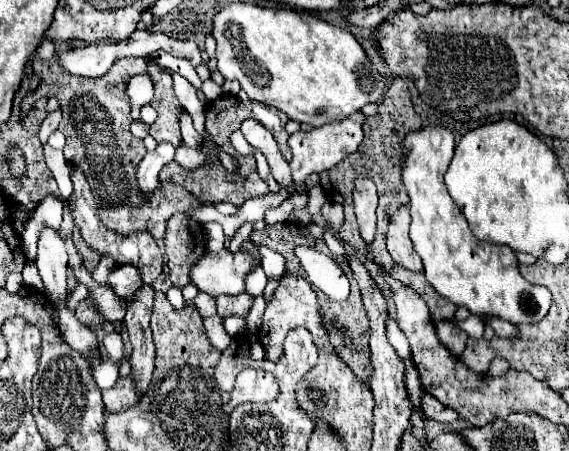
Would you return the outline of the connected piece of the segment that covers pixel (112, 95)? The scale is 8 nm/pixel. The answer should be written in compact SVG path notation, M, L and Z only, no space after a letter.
M36 57L32 63L32 73L38 75L40 87L38 97L56 97L62 109L62 121L60 131L66 135L64 145L64 157L70 161L70 149L82 149L74 165L86 175L90 189L96 197L98 213L102 223L120 235L128 235L138 229L146 229L154 235L154 239L162 239L162 229L166 217L170 217L176 211L190 209L196 205L194 195L190 195L182 187L168 185L168 203L160 207L152 207L138 195L136 185L136 169L142 161L146 147L142 139L136 139L130 133L128 121L132 121L130 115L130 97L126 93L126 87L134 75L148 75L148 61L146 59L120 59L116 61L110 71L100 79L86 79L76 77L68 73L62 65L58 65L56 59L40 59Z

